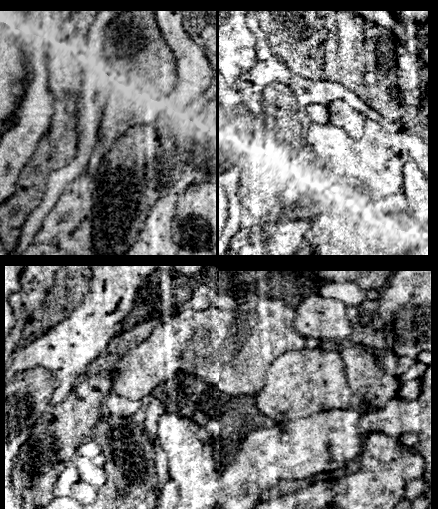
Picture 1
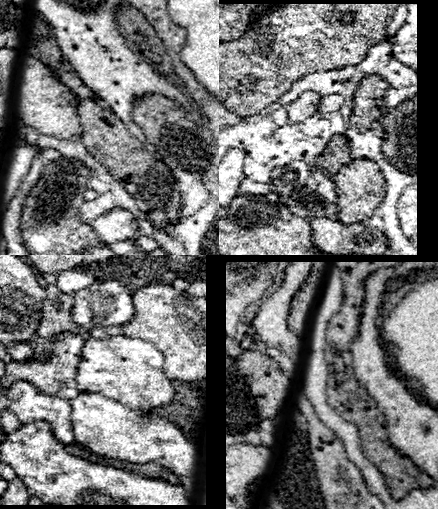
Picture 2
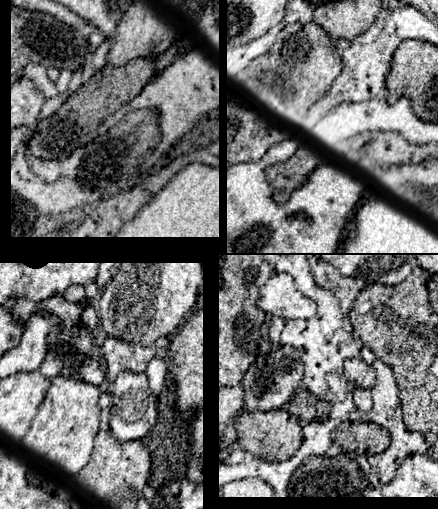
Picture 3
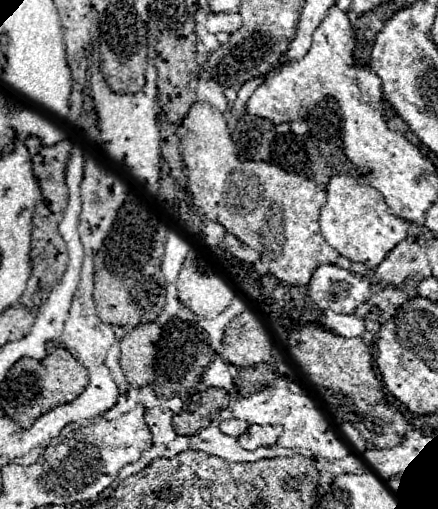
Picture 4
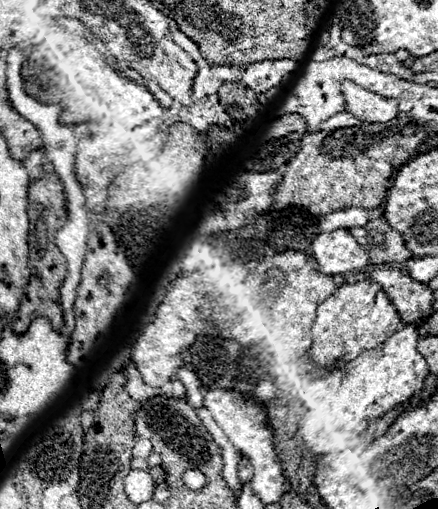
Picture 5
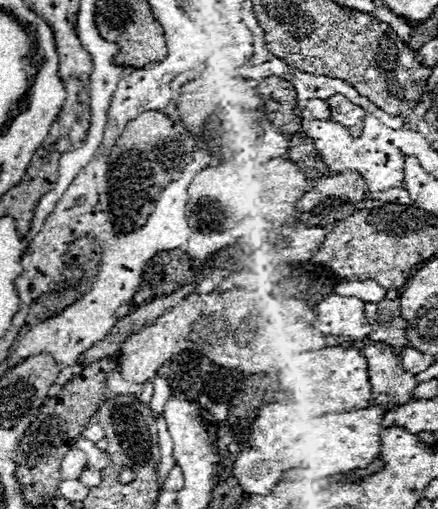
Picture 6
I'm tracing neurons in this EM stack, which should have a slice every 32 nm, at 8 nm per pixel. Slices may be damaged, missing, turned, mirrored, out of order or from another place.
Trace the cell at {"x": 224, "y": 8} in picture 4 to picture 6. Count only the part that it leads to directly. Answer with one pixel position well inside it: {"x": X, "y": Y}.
{"x": 90, "y": 478}

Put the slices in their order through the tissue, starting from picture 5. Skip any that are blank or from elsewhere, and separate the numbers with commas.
5, 6, 1, 4, 2, 3

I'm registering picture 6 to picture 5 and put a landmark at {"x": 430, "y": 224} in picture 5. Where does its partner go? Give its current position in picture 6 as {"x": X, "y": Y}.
{"x": 437, "y": 321}

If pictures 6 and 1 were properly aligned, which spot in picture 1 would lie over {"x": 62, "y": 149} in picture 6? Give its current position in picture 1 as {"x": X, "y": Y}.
{"x": 50, "y": 165}

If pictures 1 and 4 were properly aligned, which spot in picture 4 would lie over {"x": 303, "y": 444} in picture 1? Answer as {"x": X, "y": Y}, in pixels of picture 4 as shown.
{"x": 394, "y": 169}

